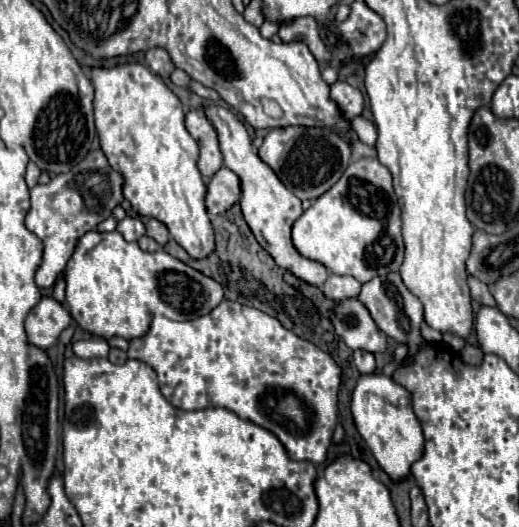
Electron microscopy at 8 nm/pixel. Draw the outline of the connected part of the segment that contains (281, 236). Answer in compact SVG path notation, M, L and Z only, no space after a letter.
M208 106L208 108L204 108L204 114L214 124L216 132L218 132L218 140L220 140L220 148L222 148L222 156L224 156L224 166L230 168L242 182L240 206L242 206L244 218L246 218L250 230L254 232L258 244L276 260L276 264L280 268L290 270L296 278L300 278L312 286L322 288L322 284L328 278L328 270L322 264L300 256L290 240L290 228L292 228L294 220L304 212L302 202L278 180L278 176L272 172L272 168L260 160L260 156L252 148L250 136L246 132L242 120L232 110L222 108L222 106Z

